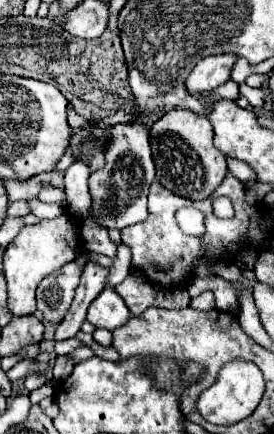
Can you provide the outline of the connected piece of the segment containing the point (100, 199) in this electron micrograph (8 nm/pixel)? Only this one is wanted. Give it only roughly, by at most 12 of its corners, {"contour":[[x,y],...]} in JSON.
{"contour":[[108,130],[106,164],[88,178],[108,230],[146,218],[150,130]]}

